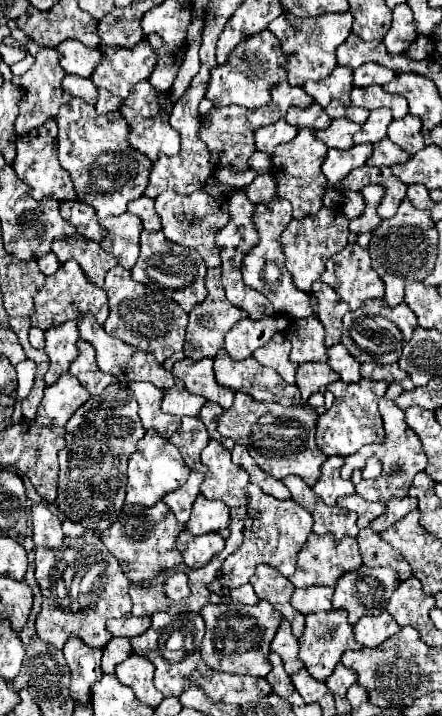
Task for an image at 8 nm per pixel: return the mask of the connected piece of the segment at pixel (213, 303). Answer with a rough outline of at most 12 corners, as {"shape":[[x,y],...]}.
{"shape":[[207,269],[207,299],[189,313],[185,357],[213,359],[247,317],[231,305],[221,269]]}

